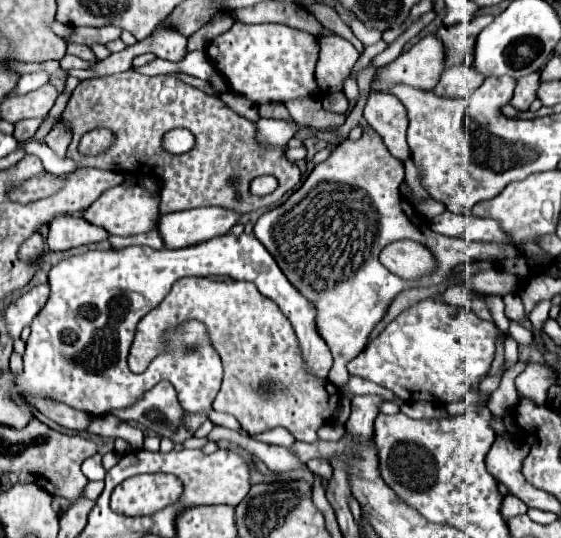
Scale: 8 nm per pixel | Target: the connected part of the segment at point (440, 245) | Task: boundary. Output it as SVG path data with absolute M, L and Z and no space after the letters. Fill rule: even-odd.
M369 130L357 142L345 140L343 144L339 144L325 162L317 164L311 170L299 190L295 190L283 204L267 210L255 224L255 236L281 266L281 272L289 278L289 282L293 282L293 286L297 286L297 290L301 290L301 294L305 294L305 298L309 298L309 302L313 302L317 310L317 334L325 338L325 344L333 354L329 382L333 382L335 386L347 382L347 362L365 348L371 330L381 322L381 314L387 312L389 304L399 292L417 286L441 284L449 280L453 276L453 268L465 260L487 260L497 258L497 254L517 254L517 248L513 246L507 248L497 244L465 242L463 238L449 238L433 232L429 228L429 222L421 214L417 214L407 198L399 194L399 184L404 181L404 176L403 162L393 158L383 140L373 130ZM397 240L413 240L423 244L435 258L435 270L417 280L403 280L389 272L379 262L379 252L387 244Z

